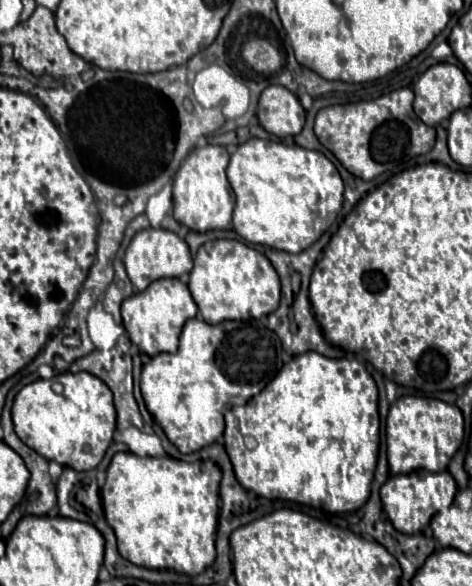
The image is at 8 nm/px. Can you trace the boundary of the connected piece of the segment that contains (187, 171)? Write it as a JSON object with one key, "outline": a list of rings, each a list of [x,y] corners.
{"outline":[[[206,145],[190,151],[190,155],[184,159],[174,177],[174,219],[178,223],[198,233],[226,229],[230,225],[234,197],[230,193],[230,183],[226,179],[228,159],[228,149],[220,145]]]}

